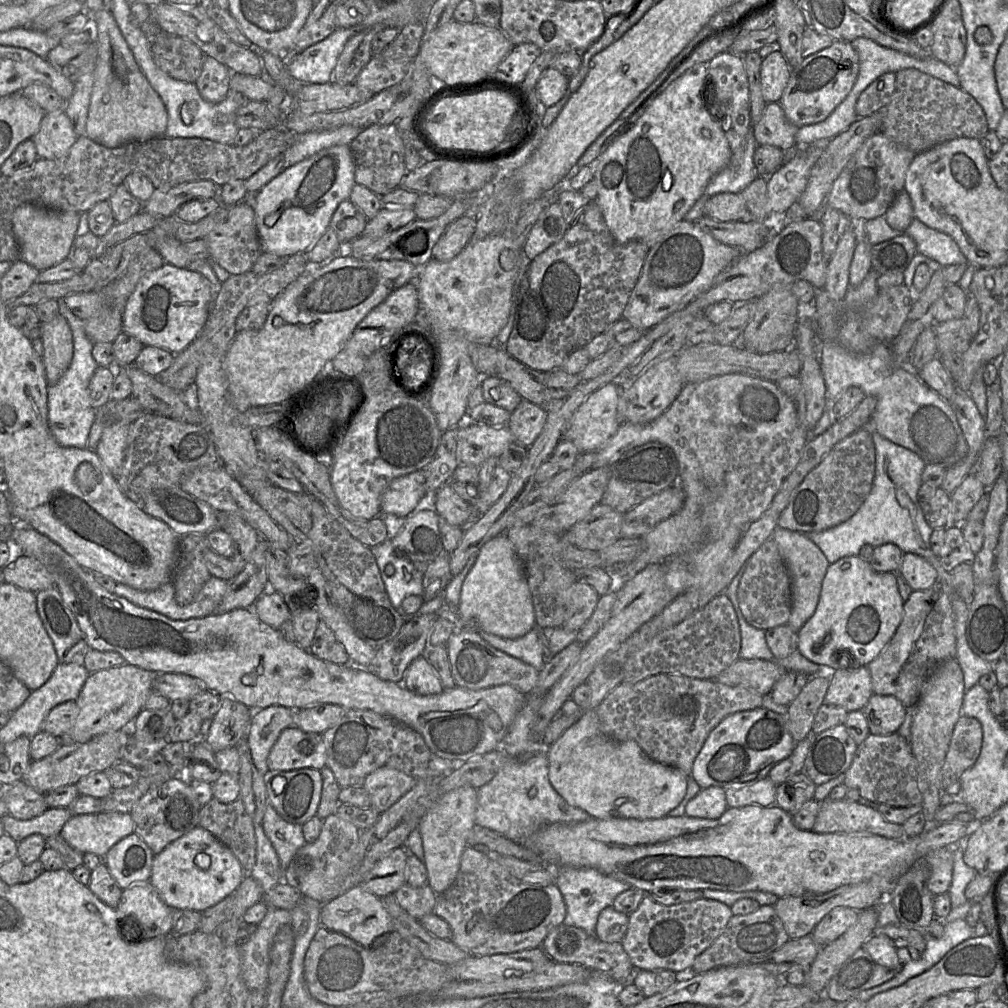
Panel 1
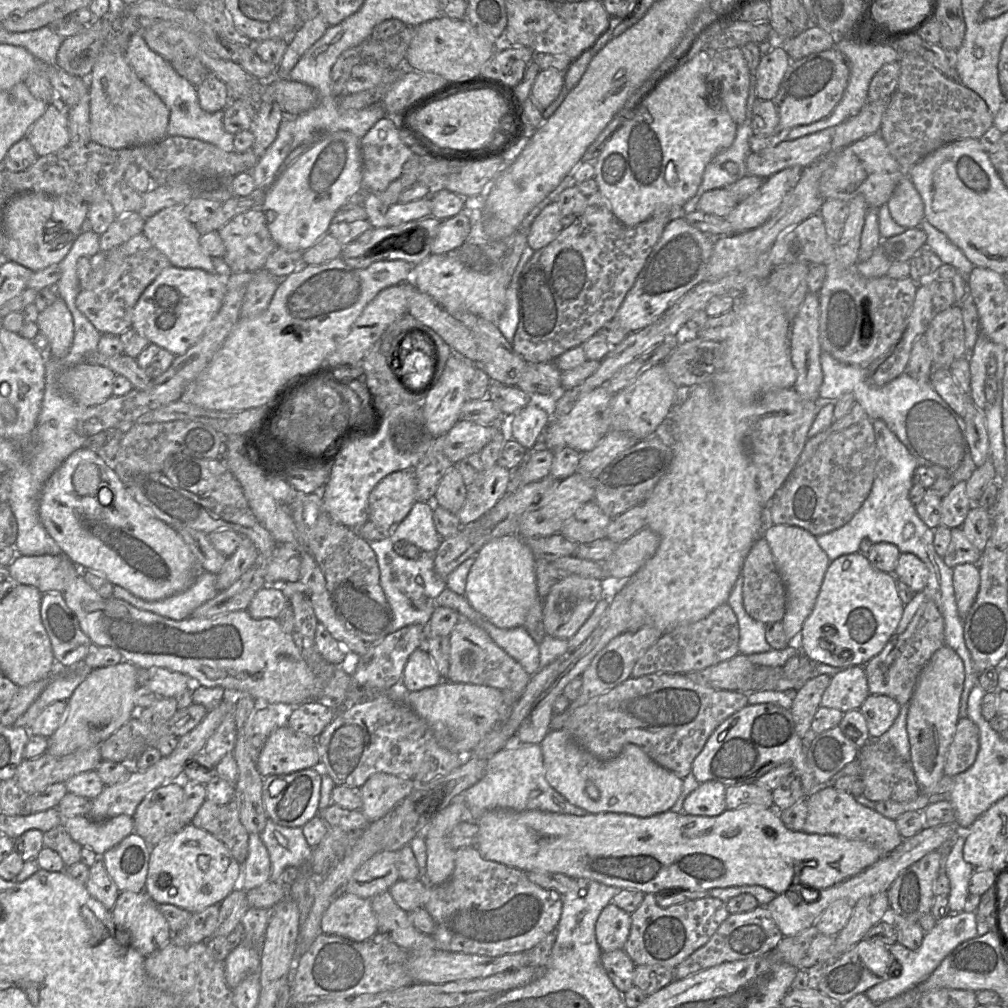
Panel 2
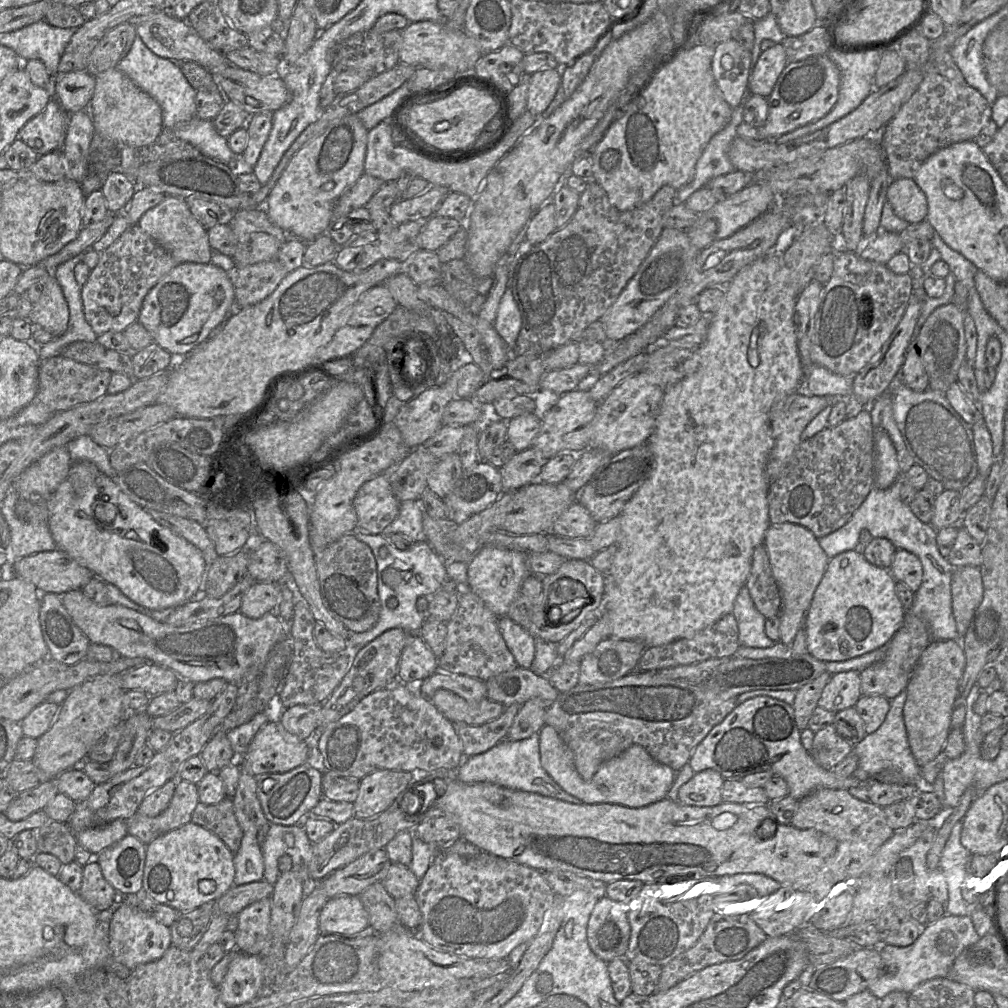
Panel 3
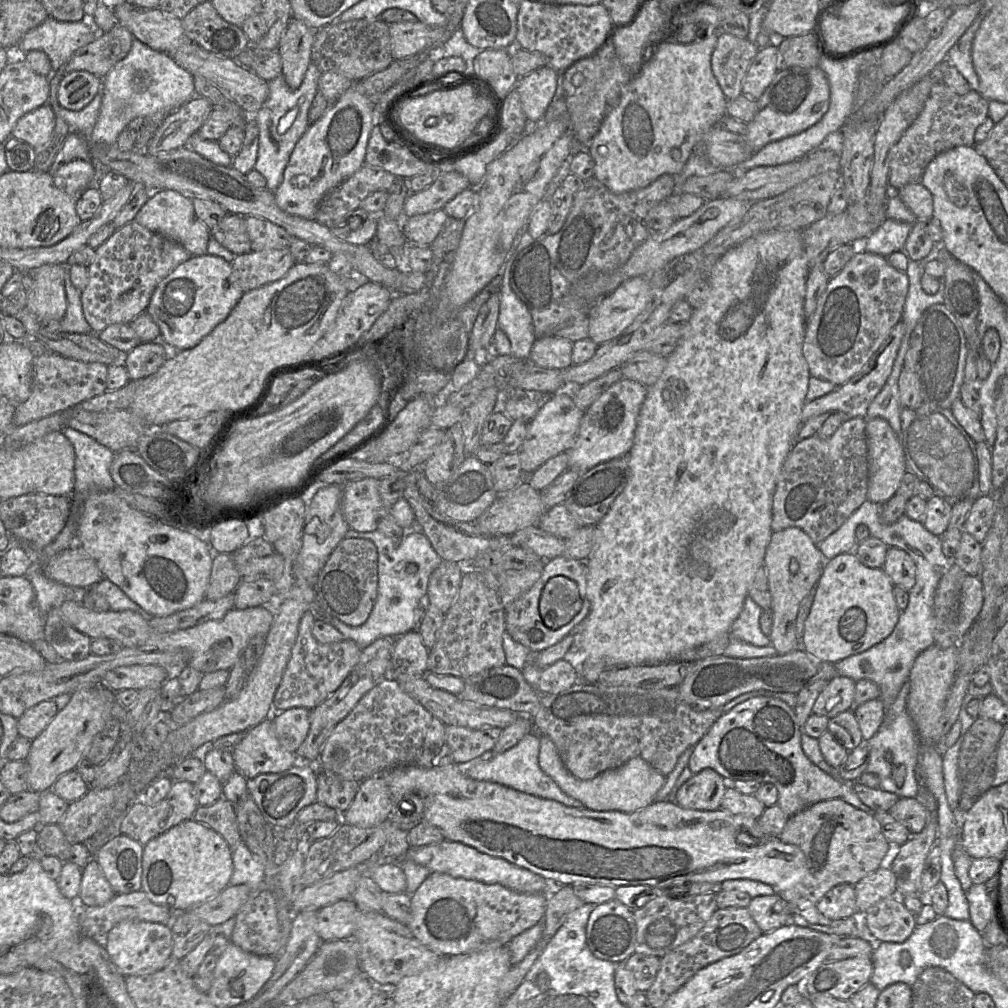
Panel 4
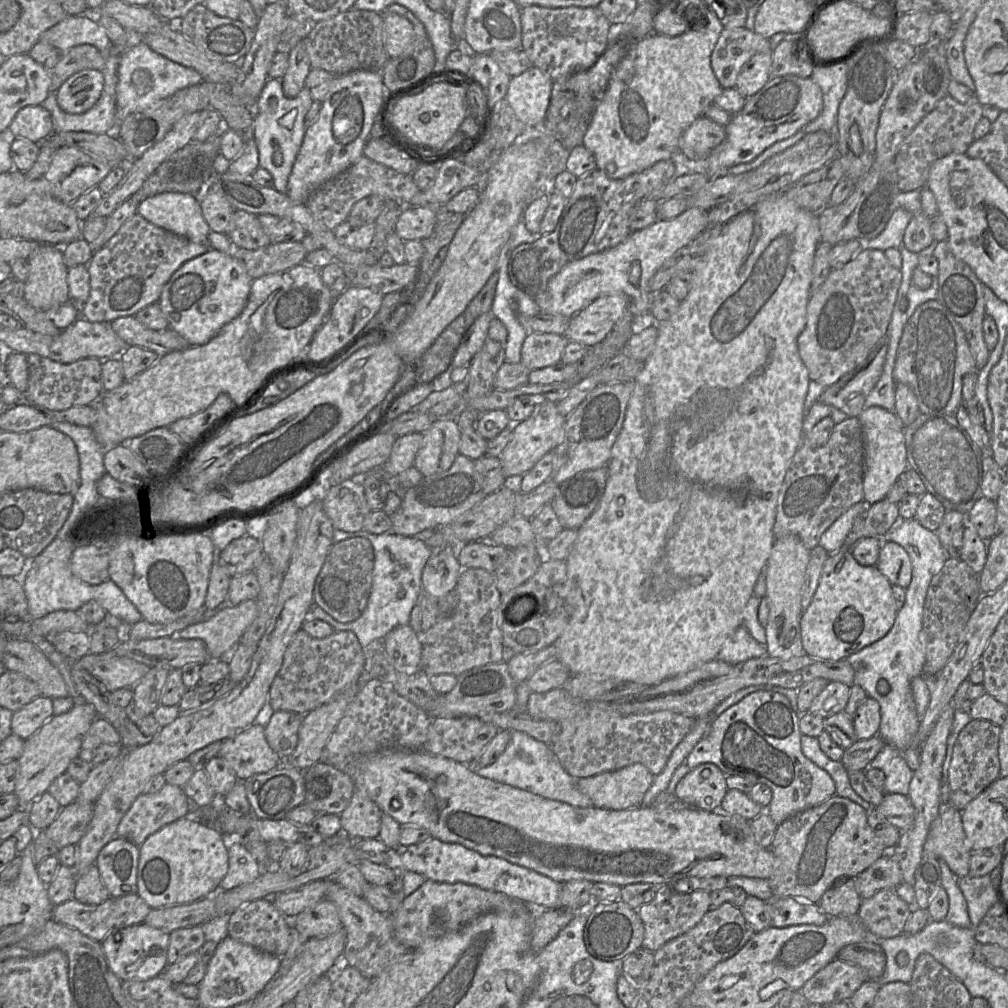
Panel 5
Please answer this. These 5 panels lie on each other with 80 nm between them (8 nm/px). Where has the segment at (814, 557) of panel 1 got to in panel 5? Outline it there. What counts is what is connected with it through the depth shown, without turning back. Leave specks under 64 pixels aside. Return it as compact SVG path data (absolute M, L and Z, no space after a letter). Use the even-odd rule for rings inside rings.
M795 535L775 539L767 560L764 576L769 615L764 627L766 633L767 655L788 659L805 654L802 646L800 620L802 616L801 599L805 572L810 558L810 550Z

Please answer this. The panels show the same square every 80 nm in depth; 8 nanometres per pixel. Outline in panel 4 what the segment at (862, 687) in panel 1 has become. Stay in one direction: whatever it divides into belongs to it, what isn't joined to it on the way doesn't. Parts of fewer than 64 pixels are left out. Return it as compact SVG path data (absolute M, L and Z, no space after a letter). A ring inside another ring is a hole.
M833 677L814 702L813 714L832 718L843 711L854 709L855 684L856 681L849 677Z

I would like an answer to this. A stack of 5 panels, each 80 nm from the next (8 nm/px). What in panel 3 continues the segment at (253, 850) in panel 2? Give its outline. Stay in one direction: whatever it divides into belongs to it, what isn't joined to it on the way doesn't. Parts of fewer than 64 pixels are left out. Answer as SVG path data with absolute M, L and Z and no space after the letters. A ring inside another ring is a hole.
M243 833L239 849L233 856L234 885L263 880L264 863L261 845L253 835Z

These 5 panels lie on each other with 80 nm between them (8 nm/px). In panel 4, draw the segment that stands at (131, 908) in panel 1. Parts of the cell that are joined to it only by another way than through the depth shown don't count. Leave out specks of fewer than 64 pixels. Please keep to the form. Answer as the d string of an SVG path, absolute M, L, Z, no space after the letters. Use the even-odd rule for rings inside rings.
M122 921L107 933L103 945L123 976L146 975L162 969L171 958L172 933L168 925L147 921Z

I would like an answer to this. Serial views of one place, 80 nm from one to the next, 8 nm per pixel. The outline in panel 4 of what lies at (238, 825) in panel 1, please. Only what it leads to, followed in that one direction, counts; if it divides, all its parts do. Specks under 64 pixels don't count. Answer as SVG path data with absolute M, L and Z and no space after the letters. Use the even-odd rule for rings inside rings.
M223 797L211 805L199 805L192 818L220 834L229 845L231 852L242 841L236 821L235 805Z

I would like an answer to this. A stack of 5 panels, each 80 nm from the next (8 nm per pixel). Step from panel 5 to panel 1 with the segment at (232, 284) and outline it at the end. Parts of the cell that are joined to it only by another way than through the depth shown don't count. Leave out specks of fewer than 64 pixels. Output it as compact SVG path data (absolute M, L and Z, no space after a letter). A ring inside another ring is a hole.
M164 263L138 281L126 303L123 331L144 346L167 349L178 354L203 330L213 305L213 286L201 273Z

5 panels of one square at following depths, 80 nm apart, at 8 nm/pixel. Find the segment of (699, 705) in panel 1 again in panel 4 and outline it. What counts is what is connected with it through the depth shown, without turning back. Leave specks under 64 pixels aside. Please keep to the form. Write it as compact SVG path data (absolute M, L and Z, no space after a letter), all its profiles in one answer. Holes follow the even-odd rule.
M578 681L570 688L559 693L541 694L540 705L537 712L533 715L535 729L539 734L547 735L555 744L561 759L568 771L579 779L590 780L601 772L617 768L634 757L641 757L648 762L654 769L663 776L671 773L682 753L689 747L695 746L702 737L708 732L713 723L723 714L721 708L709 710L697 710L685 703L679 696L677 687L642 687L634 685L608 686L599 683L586 683Z

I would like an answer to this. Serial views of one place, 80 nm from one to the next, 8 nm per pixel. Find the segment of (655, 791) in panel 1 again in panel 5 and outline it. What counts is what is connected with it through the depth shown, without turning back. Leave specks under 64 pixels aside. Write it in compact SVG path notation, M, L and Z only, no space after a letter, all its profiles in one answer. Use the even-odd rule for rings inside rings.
M640 763L576 779L578 788L587 795L592 806L624 810L641 806L654 775Z

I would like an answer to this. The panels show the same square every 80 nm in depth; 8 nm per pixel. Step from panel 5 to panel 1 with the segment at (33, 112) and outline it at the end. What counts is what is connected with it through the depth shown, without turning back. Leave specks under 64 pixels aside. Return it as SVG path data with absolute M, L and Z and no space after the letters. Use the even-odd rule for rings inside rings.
M57 111L45 114L39 131L31 140L36 145L38 158L54 160L65 156L78 138L79 136L76 134L74 126L65 112Z

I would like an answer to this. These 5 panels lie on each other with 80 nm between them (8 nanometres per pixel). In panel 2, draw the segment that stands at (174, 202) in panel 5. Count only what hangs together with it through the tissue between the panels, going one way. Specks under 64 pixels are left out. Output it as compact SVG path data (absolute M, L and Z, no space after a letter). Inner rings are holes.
M182 205L164 208L146 219L143 232L151 243L169 259L172 266L179 268L199 268L214 272L212 257L206 254L201 245L201 234L184 214Z

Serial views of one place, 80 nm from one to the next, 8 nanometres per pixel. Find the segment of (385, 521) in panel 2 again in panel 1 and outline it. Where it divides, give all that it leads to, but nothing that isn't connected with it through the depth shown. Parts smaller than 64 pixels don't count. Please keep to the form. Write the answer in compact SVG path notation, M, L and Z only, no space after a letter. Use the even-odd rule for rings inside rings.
M424 471L400 476L390 482L381 497L381 514L393 514L402 518L412 514L426 495Z

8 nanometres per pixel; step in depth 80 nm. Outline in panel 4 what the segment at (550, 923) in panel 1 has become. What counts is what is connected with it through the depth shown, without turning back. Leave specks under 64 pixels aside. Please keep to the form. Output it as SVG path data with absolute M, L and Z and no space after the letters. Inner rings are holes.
M431 872L411 895L411 916L405 925L419 942L434 952L454 956L467 953L491 942L508 945L515 936L543 920L547 904L548 895L546 894L520 893L498 883L488 884Z

